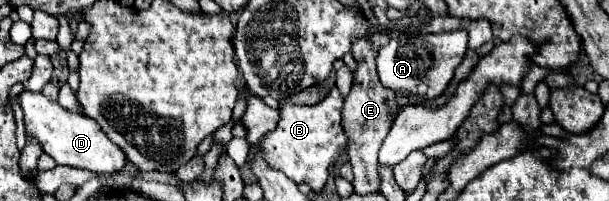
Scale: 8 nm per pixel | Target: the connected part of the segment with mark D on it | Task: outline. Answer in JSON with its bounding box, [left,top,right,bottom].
[20,92,126,174]

